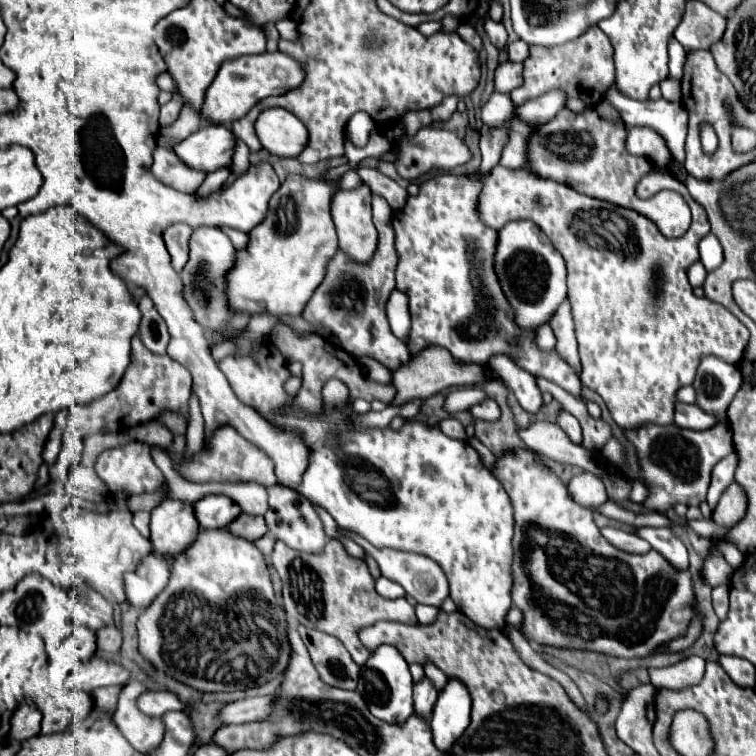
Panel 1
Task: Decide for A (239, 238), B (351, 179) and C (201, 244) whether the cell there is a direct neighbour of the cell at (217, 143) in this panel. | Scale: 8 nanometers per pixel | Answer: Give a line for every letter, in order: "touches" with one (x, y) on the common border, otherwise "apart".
A: apart
B: apart
C: apart

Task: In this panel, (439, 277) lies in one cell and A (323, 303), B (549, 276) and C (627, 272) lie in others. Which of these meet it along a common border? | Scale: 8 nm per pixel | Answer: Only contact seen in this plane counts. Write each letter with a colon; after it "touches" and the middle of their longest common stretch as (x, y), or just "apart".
A: touches (396, 249)
B: touches (503, 292)
C: touches (477, 212)

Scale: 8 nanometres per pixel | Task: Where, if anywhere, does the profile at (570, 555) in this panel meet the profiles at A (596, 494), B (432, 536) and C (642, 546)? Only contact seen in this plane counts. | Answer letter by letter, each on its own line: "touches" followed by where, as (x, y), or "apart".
A: touches (577, 502)
B: touches (513, 531)
C: touches (620, 548)

